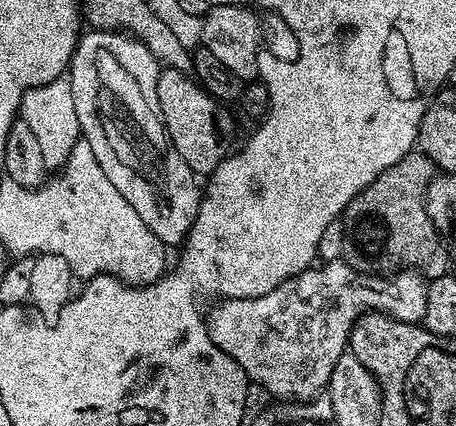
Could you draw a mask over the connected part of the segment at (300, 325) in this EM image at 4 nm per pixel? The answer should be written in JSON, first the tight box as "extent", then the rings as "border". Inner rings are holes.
{"extent":[213,260,427,404],"border":[[[342,260],[327,262],[324,266],[314,266],[312,265],[310,268],[301,271],[301,273],[294,274],[289,280],[277,284],[277,288],[273,288],[273,292],[269,292],[265,296],[257,296],[256,298],[225,298],[214,307],[214,310],[216,309],[215,326],[213,322],[215,345],[220,350],[225,351],[233,360],[237,360],[237,364],[241,364],[241,368],[245,368],[248,379],[254,385],[256,382],[261,389],[268,390],[275,398],[292,398],[292,403],[295,404],[310,402],[312,398],[320,397],[326,391],[329,380],[333,376],[333,368],[337,368],[337,360],[341,360],[341,356],[348,353],[351,329],[353,329],[355,322],[363,314],[366,314],[368,311],[375,311],[387,314],[389,318],[396,318],[399,321],[422,323],[425,316],[425,304],[427,303],[427,282],[422,274],[416,274],[410,268],[394,274],[363,274],[360,270],[354,270],[349,263]]]}

